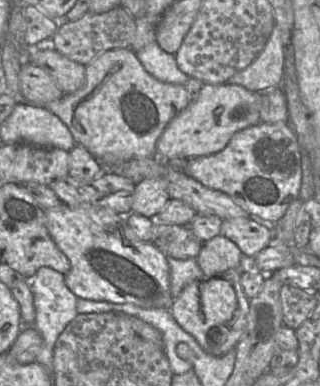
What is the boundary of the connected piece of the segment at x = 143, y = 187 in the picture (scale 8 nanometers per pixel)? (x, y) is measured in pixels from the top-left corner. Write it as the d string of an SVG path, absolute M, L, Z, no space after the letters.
M144 179L136 184L131 211L155 219L169 200L169 194L162 180Z

